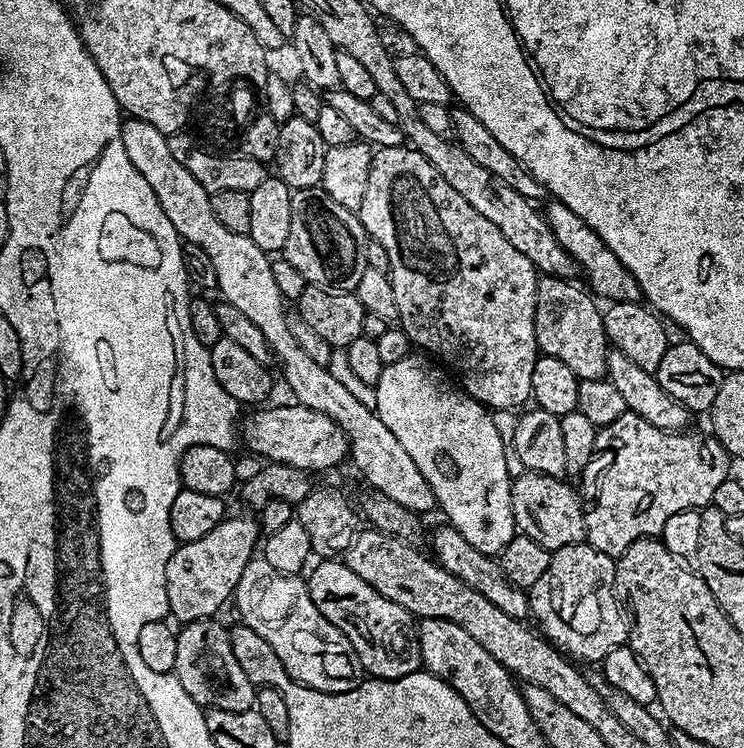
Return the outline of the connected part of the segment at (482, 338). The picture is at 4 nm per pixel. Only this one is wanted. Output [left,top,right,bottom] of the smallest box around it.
[358,146,538,409]

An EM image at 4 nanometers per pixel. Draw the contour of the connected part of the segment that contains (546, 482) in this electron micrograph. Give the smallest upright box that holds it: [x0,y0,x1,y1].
[512,471,586,550]

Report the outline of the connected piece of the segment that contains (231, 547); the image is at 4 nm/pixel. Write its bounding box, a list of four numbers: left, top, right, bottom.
[164,516,262,625]

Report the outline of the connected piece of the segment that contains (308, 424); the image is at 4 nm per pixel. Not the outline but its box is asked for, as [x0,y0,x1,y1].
[242,402,349,473]

